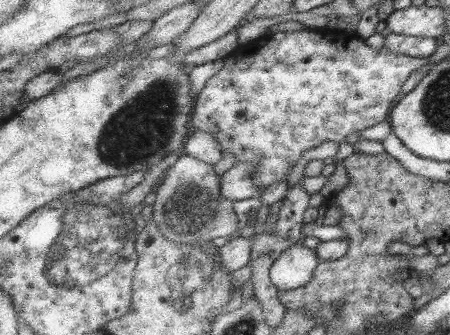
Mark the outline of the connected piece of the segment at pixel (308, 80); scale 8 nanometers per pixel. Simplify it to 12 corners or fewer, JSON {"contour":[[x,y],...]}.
{"contour":[[281,31],[240,46],[192,127],[262,198],[305,152],[391,120],[429,63]]}

